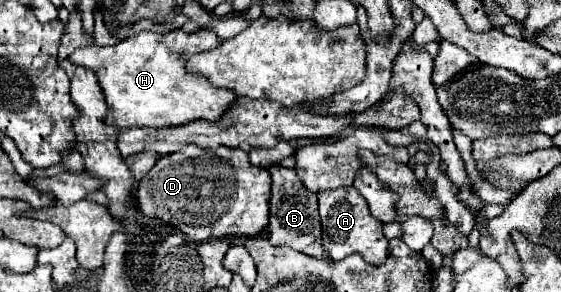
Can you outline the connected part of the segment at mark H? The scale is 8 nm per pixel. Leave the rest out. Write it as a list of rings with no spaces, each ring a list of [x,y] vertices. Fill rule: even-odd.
[[[179,29],[165,35],[143,31],[119,41],[117,45],[79,47],[69,55],[69,61],[95,71],[109,107],[105,117],[107,125],[115,125],[117,129],[171,127],[197,119],[215,121],[235,99],[233,91],[213,87],[202,75],[185,71],[189,55],[209,51],[215,45],[219,45],[219,39],[209,29],[201,29],[199,33],[185,33]]]

